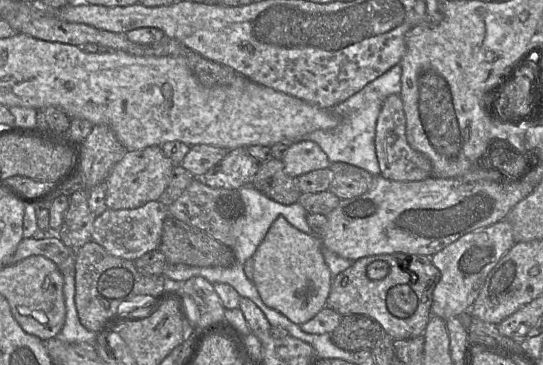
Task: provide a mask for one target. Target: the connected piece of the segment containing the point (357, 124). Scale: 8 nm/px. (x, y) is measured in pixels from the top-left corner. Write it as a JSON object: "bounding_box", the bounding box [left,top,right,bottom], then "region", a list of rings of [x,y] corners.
{"bounding_box":[305,65,401,177],"region":[[[395,65],[359,92],[337,104],[331,109],[339,117],[337,127],[331,130],[315,130],[306,135],[305,140],[316,142],[331,163],[344,162],[365,169],[374,177],[380,175],[375,151],[376,122],[385,99],[392,94],[400,95],[401,74],[401,65]]]}

